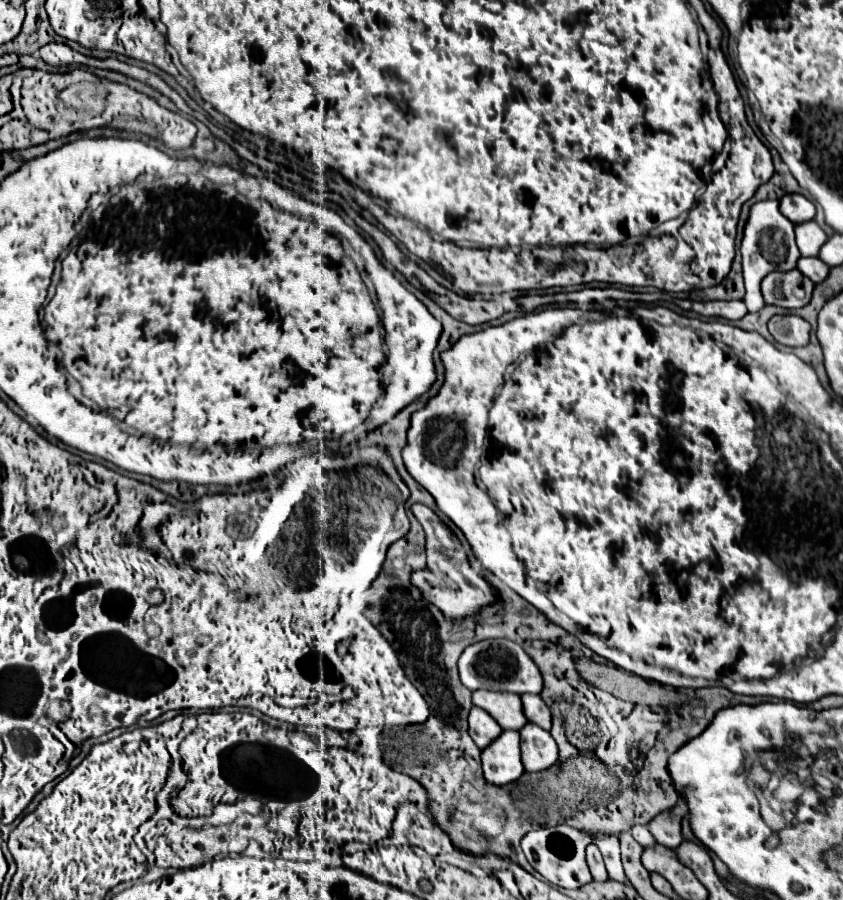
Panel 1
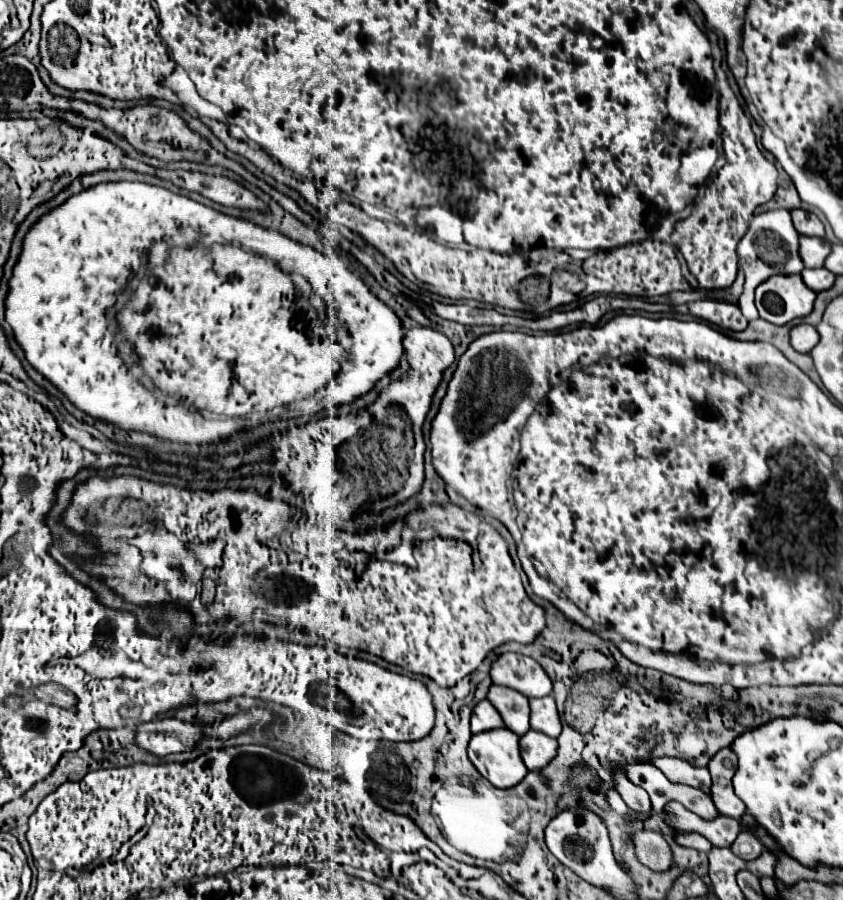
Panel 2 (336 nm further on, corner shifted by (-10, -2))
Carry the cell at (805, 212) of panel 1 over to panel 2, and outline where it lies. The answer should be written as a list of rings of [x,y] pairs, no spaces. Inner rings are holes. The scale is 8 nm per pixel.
[[[798,208],[798,210],[792,210],[792,222],[794,222],[794,228],[796,228],[800,234],[824,238],[824,226],[822,226],[822,222],[818,220],[816,214]]]

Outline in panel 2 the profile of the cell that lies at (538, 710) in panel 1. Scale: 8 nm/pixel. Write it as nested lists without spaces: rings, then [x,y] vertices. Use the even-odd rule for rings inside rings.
[[[552,696],[530,700],[530,710],[532,710],[532,720],[530,720],[532,730],[538,730],[550,738],[560,736],[562,724],[560,724],[560,716]]]

